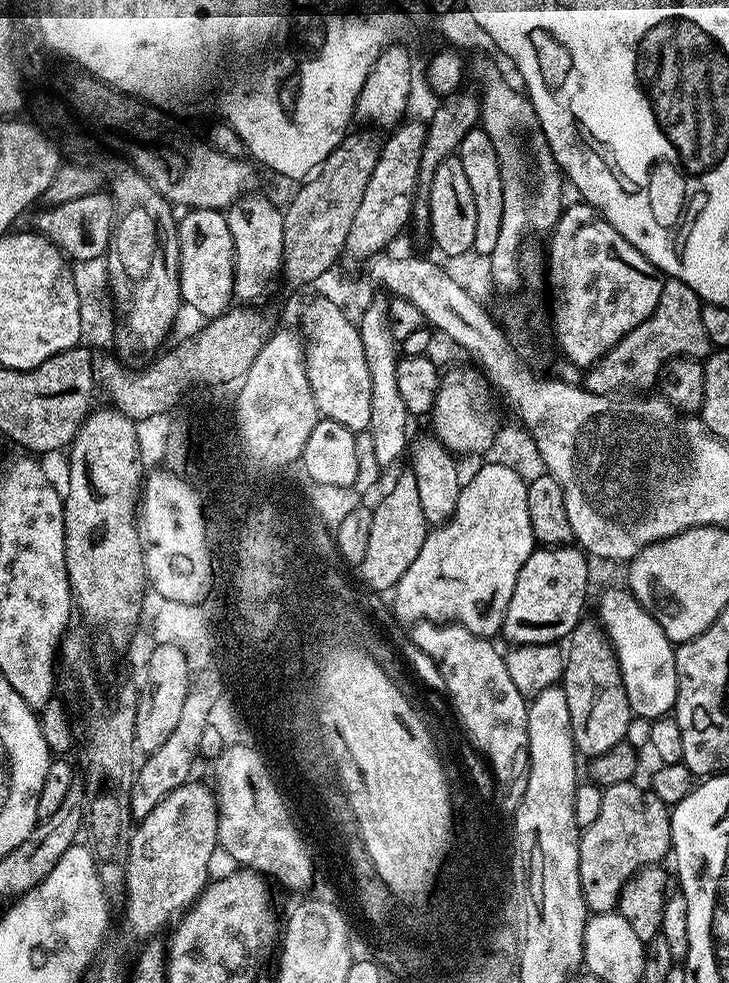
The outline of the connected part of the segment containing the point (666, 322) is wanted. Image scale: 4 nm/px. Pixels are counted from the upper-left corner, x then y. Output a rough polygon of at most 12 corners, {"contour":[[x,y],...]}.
{"contour":[[665,279],[658,306],[582,386],[644,394],[670,358],[713,351],[704,304]]}

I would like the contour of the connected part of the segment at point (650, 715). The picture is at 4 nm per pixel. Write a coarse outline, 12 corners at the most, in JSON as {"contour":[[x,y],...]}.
{"contour":[[627,587],[600,596],[598,623],[633,717],[676,707],[676,648]]}

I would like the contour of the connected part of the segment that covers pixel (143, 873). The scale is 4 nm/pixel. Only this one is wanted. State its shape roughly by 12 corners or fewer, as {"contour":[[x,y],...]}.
{"contour":[[178,786],[135,825],[124,924],[152,938],[208,887],[219,810]]}

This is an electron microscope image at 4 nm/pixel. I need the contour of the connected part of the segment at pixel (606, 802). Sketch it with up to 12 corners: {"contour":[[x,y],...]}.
{"contour":[[627,780],[580,834],[589,913],[672,850],[669,805]]}

